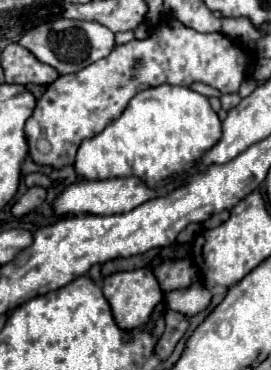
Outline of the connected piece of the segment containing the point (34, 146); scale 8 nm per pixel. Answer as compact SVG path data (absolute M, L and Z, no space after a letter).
M166 18L154 26L144 40L134 38L126 44L116 44L104 60L96 60L96 64L80 72L58 76L56 82L46 88L34 114L26 122L30 158L40 166L62 170L74 164L80 142L102 132L106 124L122 114L130 98L138 92L166 82L178 86L204 82L222 94L230 94L238 92L250 64L252 52L244 44L238 46L220 32L200 34L176 18Z

